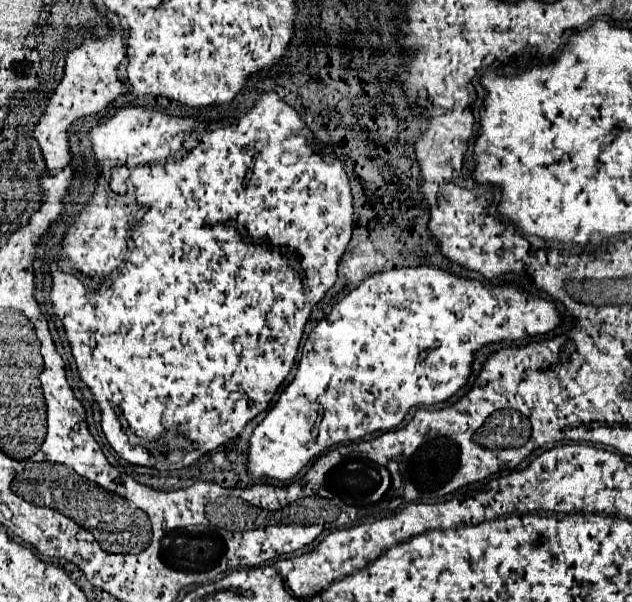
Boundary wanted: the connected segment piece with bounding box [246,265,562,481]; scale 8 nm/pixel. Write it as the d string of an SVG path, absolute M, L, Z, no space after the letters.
M424 265L380 271L340 299L330 315L310 331L294 381L252 431L246 473L254 479L290 481L308 461L326 449L378 431L392 431L412 407L448 401L468 383L474 355L484 345L546 335L560 325L562 315L556 305L544 297L526 293L518 283L484 285L478 279Z

